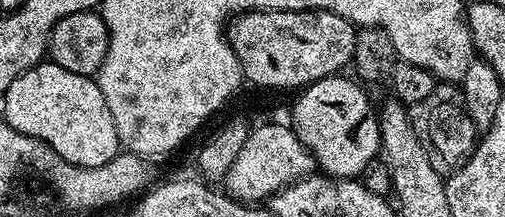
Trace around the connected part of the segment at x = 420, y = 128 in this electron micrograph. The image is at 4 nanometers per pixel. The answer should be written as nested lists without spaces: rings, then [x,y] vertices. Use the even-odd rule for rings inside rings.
[[[436,83],[429,98],[410,105],[409,115],[413,130],[417,130],[417,138],[421,138],[421,146],[425,146],[425,154],[429,154],[429,162],[433,162],[433,170],[437,170],[440,176],[450,176],[452,172],[465,166],[465,162],[474,154],[477,129],[473,118],[469,118],[463,90],[458,83]]]

